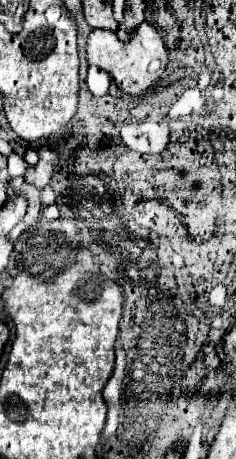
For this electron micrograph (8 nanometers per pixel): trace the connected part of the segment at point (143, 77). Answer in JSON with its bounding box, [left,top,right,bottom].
[86,21,168,95]

